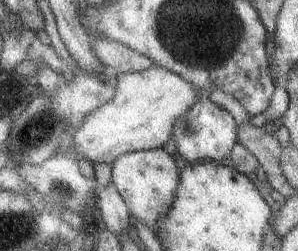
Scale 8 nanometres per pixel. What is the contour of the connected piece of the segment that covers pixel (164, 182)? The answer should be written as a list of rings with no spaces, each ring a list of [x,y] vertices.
[[[163,147],[135,150],[123,153],[112,165],[112,182],[119,190],[122,200],[141,225],[155,232],[155,225],[172,207],[177,194],[177,167]]]

